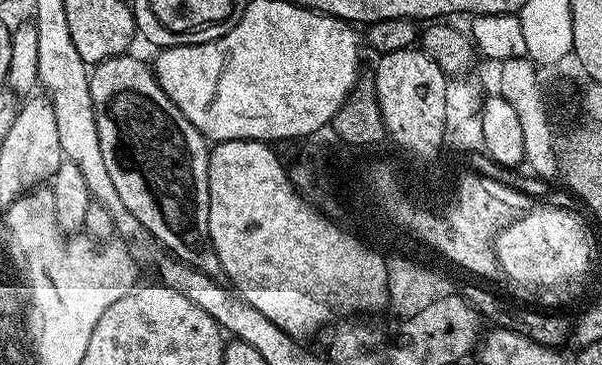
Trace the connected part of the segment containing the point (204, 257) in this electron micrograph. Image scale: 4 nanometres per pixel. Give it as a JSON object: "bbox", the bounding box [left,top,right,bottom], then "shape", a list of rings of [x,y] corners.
{"bbox":[90,53,231,287],"shape":[[[128,53],[118,55],[112,59],[107,59],[103,63],[94,64],[93,70],[90,72],[91,77],[91,96],[93,97],[93,117],[97,123],[97,141],[101,141],[101,157],[105,161],[105,169],[109,173],[109,178],[113,181],[113,186],[117,188],[117,197],[121,197],[121,205],[125,205],[125,209],[129,209],[129,213],[133,213],[133,217],[137,217],[137,221],[141,221],[141,225],[151,235],[151,238],[159,244],[160,248],[167,247],[172,256],[180,263],[188,263],[193,269],[197,269],[201,273],[205,273],[205,277],[209,277],[209,281],[217,281],[217,285],[221,287],[231,287],[229,277],[225,273],[225,269],[221,265],[221,261],[217,257],[217,253],[213,249],[213,241],[209,233],[209,154],[208,140],[204,139],[203,134],[193,126],[185,117],[185,113],[181,113],[181,109],[177,109],[177,105],[165,93],[165,89],[161,89],[161,85],[155,79],[154,70],[150,66],[147,67],[139,59],[134,59],[134,54]]]}

